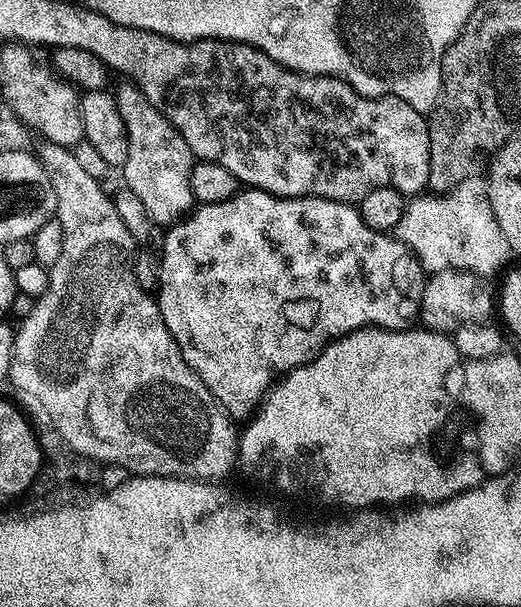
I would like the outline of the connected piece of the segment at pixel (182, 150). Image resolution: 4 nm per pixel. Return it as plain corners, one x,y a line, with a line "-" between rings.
124,83
120,90
115,90
116,106
122,116
124,116
124,126
128,132
128,158
124,160
122,172
124,172
123,184
138,199
142,199
146,211
156,220
156,224
161,227
171,227
181,220
193,208
194,198
190,187
190,175
194,158
186,139
178,135
178,131
172,126
162,114
153,107
146,98
140,94
140,90
131,83

